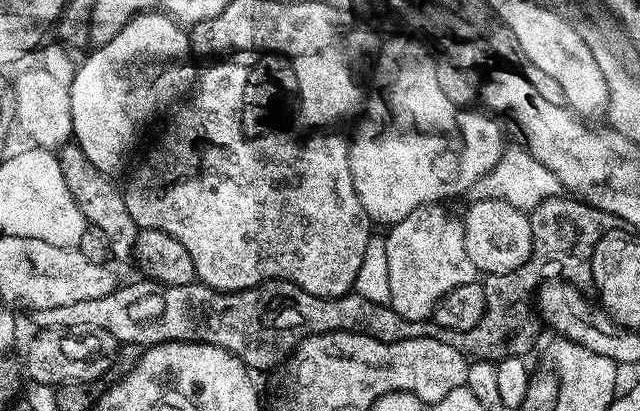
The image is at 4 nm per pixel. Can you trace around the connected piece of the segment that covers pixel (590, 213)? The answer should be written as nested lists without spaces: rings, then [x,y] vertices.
[[[561,194],[548,198],[530,214],[532,221],[532,253],[530,258],[518,270],[510,270],[510,274],[483,277],[486,308],[482,318],[472,330],[455,332],[432,323],[431,319],[407,320],[402,318],[388,304],[375,304],[370,298],[362,298],[356,291],[346,296],[330,298],[315,296],[289,280],[265,280],[264,283],[247,288],[241,292],[219,292],[199,282],[182,286],[165,286],[157,280],[140,278],[137,284],[117,286],[106,298],[90,298],[90,302],[73,302],[71,306],[54,306],[50,310],[32,312],[30,318],[37,329],[46,328],[97,328],[106,330],[120,344],[138,344],[151,346],[166,342],[186,342],[187,344],[209,344],[225,348],[234,354],[246,367],[257,373],[275,370],[287,360],[288,355],[299,346],[307,336],[317,336],[323,332],[356,332],[369,336],[378,342],[406,342],[410,338],[434,338],[438,342],[446,342],[446,346],[454,346],[462,355],[472,360],[491,360],[493,362],[511,356],[527,357],[528,351],[536,344],[537,317],[533,309],[524,305],[524,299],[531,297],[545,280],[554,280],[565,275],[567,268],[576,268],[579,264],[587,265],[592,259],[594,246],[607,232],[615,232],[622,222],[614,214],[592,208],[583,200]]]

